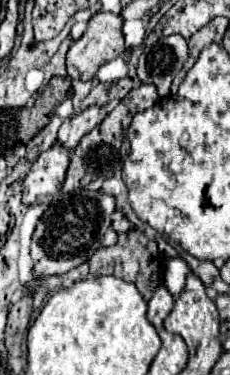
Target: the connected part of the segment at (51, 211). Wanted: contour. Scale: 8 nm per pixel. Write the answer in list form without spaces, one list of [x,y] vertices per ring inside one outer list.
[[[84,190],[64,194],[58,202],[50,204],[50,208],[42,214],[38,222],[30,244],[30,256],[34,260],[34,278],[66,274],[68,270],[84,264],[98,250],[100,238],[110,228],[110,216],[114,208],[116,206],[112,196]]]

